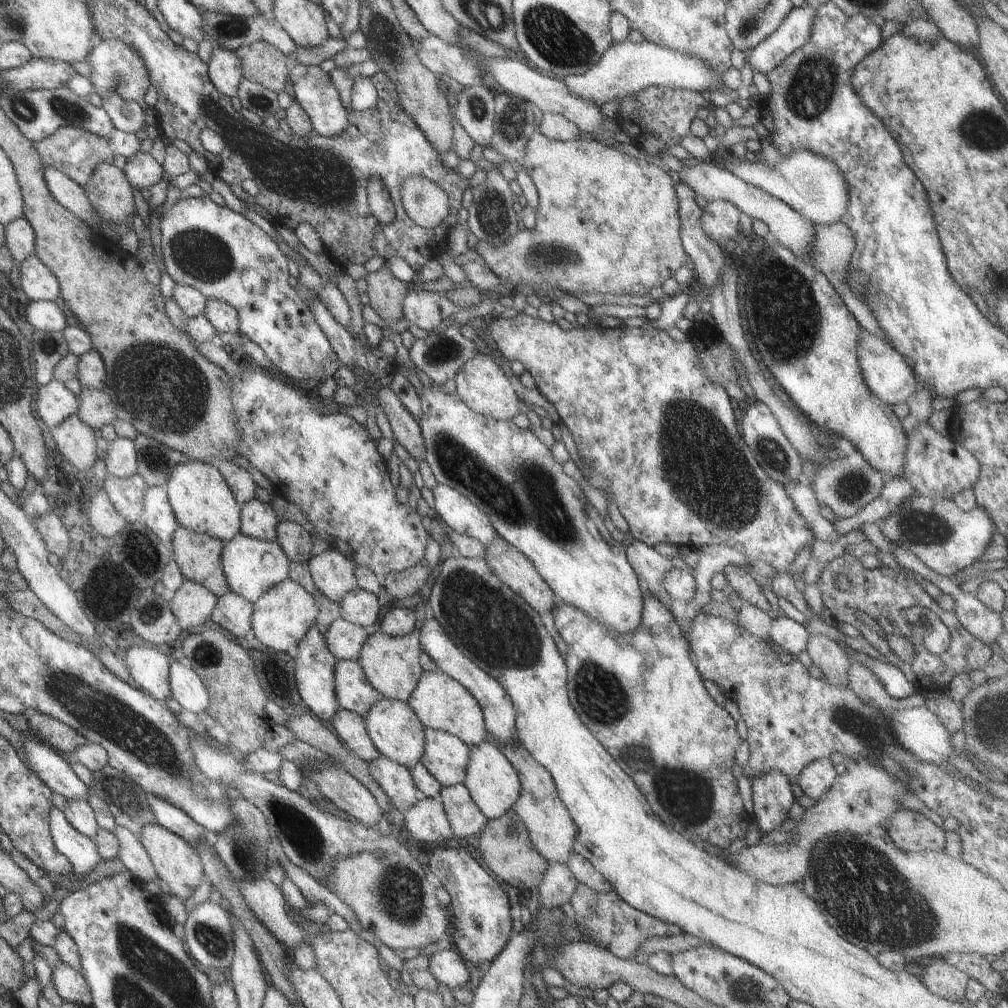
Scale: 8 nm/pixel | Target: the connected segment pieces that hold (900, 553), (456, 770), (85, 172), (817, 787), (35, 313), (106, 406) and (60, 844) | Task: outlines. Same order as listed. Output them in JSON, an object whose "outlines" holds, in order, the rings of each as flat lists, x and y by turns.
{"outlines":[[[890,542,890,546,892,546,892,554,894,554,894,558,900,566,904,566,904,568,913,567,915,573,934,583,942,593,948,594,955,599,956,608,954,613,960,625,969,634,972,634,974,639,980,640,980,642,984,642,988,646,993,642,997,642,1003,628,1003,621,1000,617,1001,612,994,612,992,608,988,608,974,594,964,594,952,582,950,577,938,575,922,563,917,563,914,558,911,558,911,554,907,554,904,548,894,546,894,542]],[[425,728,421,764,442,787,462,784,470,760,470,747,453,734]],[[73,125,58,128,51,136,33,144,44,169,54,168,82,187,101,163,113,164,115,156,108,139]],[[820,758,820,760,814,760,812,764,808,764,808,768,804,768,804,772,800,772,796,783,804,795,817,801,826,792,832,790,836,780,838,780,837,773,830,758]],[[36,301,28,304,26,319,35,329,40,331,62,332,68,326,66,316,54,301]],[[83,387,78,398,79,412,76,416,92,429,102,429,117,419,116,406,103,390]],[[52,807,48,814,50,834,57,852,60,852,72,864,72,873,78,878,90,875,97,866,100,866,98,846,92,839,76,832,63,812]]]}

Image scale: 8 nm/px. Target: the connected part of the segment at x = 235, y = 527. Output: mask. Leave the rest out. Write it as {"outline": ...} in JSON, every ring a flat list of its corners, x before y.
{"outline":[[196,460,189,461,172,470,165,487,172,513,180,527,224,541,239,534,241,505,234,499,218,468]]}

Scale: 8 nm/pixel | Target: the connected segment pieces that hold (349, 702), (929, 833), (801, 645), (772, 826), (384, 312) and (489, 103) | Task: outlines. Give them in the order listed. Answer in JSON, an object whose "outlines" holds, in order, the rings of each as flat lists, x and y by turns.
{"outlines":[[[340,660,336,664,334,686,339,709,352,711,362,717,383,698,368,682,360,662,357,661]],[[899,809,887,825,893,844,909,852,941,852,945,846,945,831,919,812]],[[776,618,769,631,772,641,790,655,802,653,808,645,810,635,798,622,785,618]],[[768,772,751,780,751,788,753,821,758,824,763,837,778,832,795,802,791,782,782,772]],[[386,264,378,271,366,276,367,290,364,300,385,321,397,321,403,318,402,302,408,295,405,282,397,280]],[[484,85,466,86,457,94,457,105,453,114,475,142,477,150,492,148,495,122,495,91]]]}

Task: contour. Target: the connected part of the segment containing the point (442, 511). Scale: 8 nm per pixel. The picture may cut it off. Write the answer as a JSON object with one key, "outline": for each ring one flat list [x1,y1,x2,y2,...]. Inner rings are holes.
{"outline":[[438,484,434,493,433,514,441,519,448,529,473,537,482,544,490,544,499,537,492,520,474,502,447,485]]}

